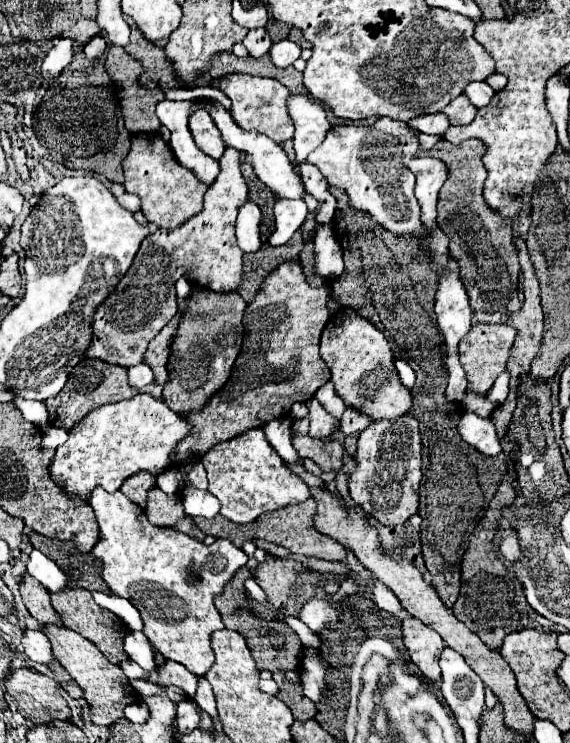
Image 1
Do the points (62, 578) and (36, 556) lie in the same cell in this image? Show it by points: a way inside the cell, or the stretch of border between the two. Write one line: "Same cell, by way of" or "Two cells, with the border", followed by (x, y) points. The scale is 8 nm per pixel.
Same cell, by way of (49, 570)

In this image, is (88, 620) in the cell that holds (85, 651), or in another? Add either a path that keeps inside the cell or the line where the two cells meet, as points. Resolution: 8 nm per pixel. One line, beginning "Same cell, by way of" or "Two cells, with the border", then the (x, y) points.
Two cells, with the border (63, 625), (77, 632), (82, 638), (89, 640), (92, 644), (95, 644), (96, 648), (112, 664), (120, 665)

